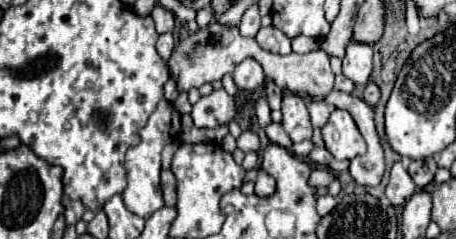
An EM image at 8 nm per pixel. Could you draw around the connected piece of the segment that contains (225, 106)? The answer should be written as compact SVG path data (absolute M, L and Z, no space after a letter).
M223 88L213 90L209 96L203 96L193 104L191 118L199 128L217 128L219 124L229 124L239 114L235 96L227 94Z

